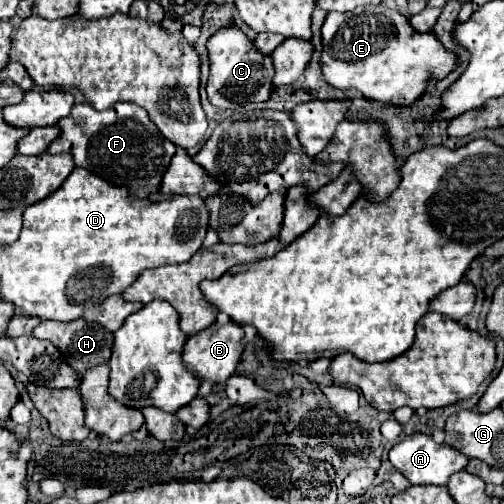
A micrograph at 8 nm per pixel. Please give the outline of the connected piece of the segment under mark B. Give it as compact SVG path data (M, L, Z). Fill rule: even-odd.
M228 322L226 326L222 328L216 328L216 326L210 326L206 328L204 332L198 332L194 336L188 338L186 346L184 346L184 354L182 354L182 360L184 364L196 372L202 380L208 378L212 380L214 384L220 384L220 382L226 382L230 376L234 376L236 372L236 364L240 362L240 356L244 352L244 344L242 344L242 338L244 338L244 328L236 322Z

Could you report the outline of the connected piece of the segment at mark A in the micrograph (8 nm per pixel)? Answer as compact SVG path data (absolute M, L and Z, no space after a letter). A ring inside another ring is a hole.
M412 434L398 442L390 450L390 462L396 470L400 470L410 484L448 484L448 478L460 470L466 468L468 458L462 452L456 452L456 448L450 448L448 444L436 444L428 434Z

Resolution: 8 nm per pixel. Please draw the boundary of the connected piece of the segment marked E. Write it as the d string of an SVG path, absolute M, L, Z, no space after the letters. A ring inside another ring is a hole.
M384 4L356 8L354 12L344 12L344 14L328 12L326 22L322 26L322 42L324 42L322 74L328 84L342 90L356 88L366 98L392 104L392 106L410 106L426 92L428 84L434 84L436 80L446 78L458 66L456 54L440 46L440 40L436 40L434 32L426 32L426 34L416 32L404 14L390 10Z

